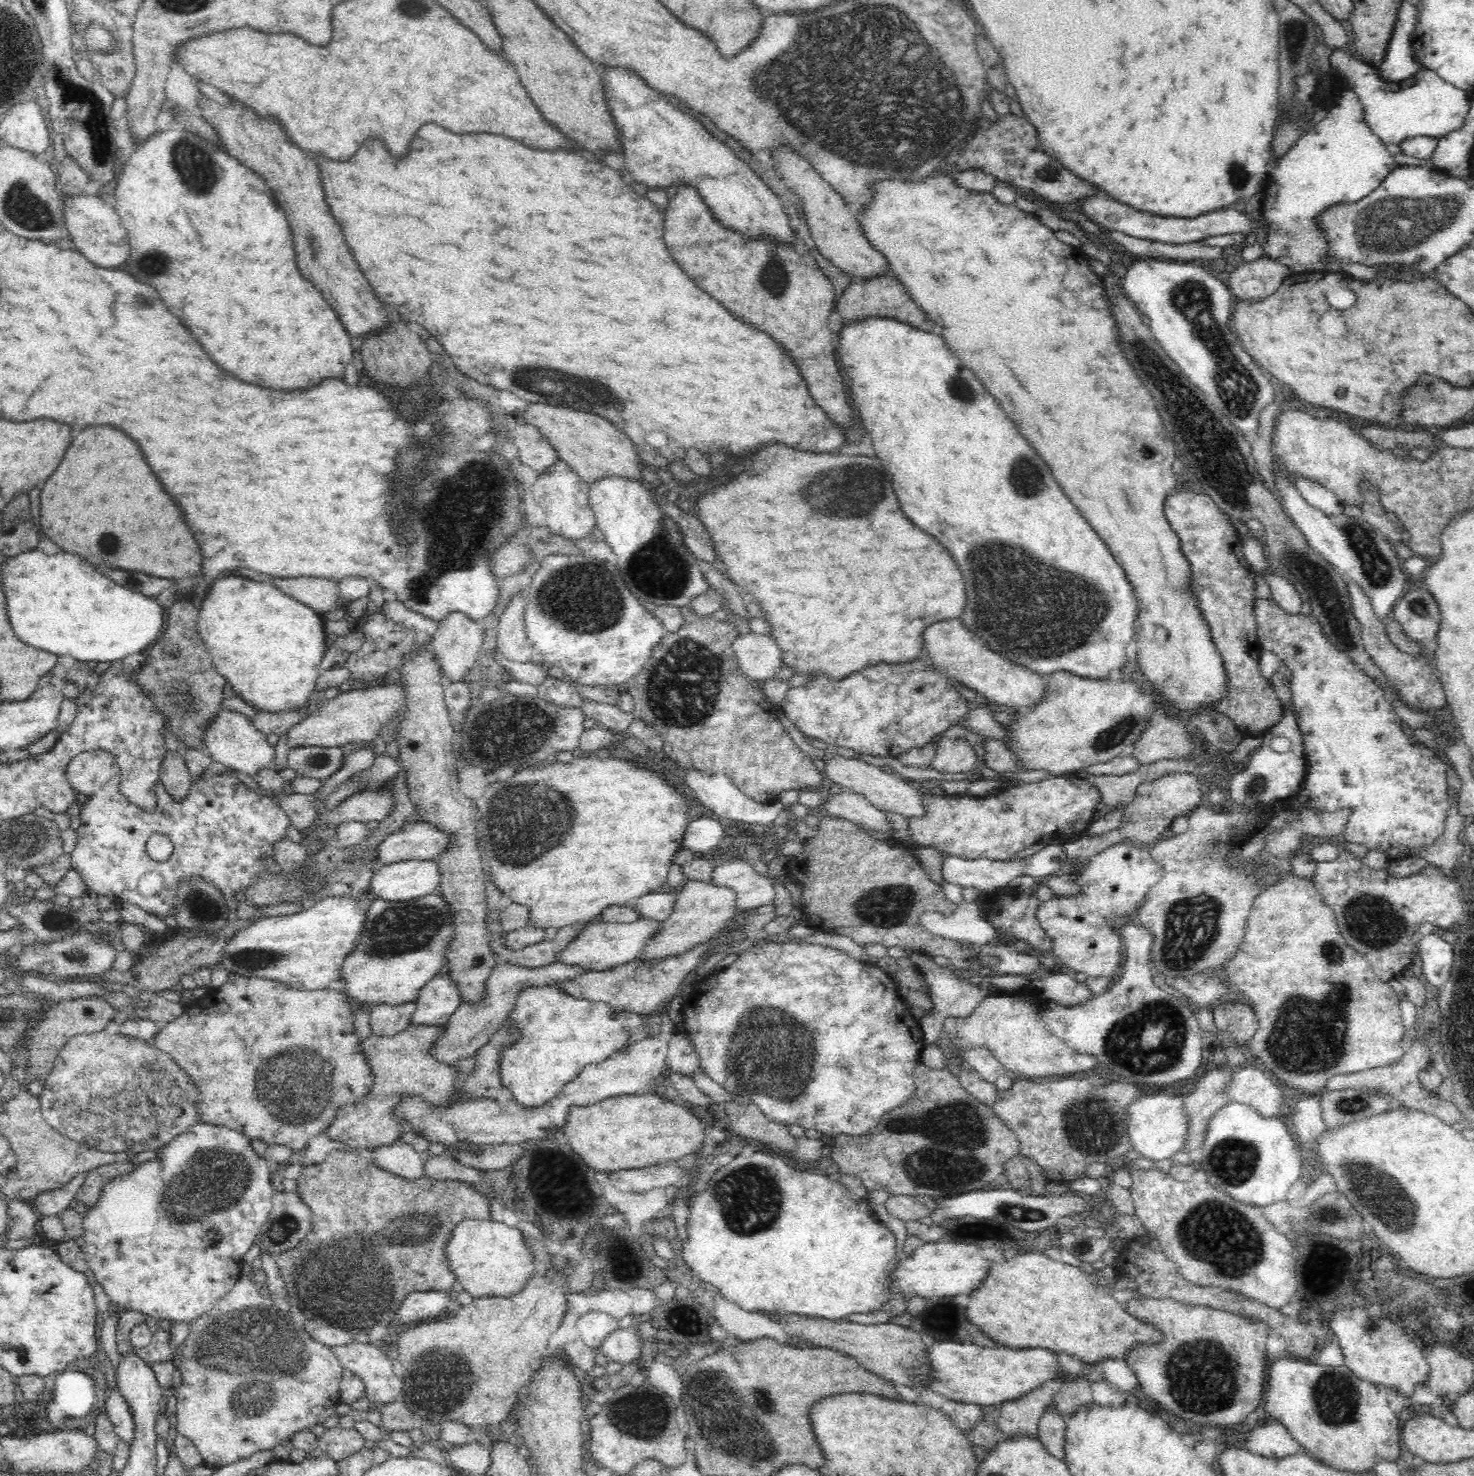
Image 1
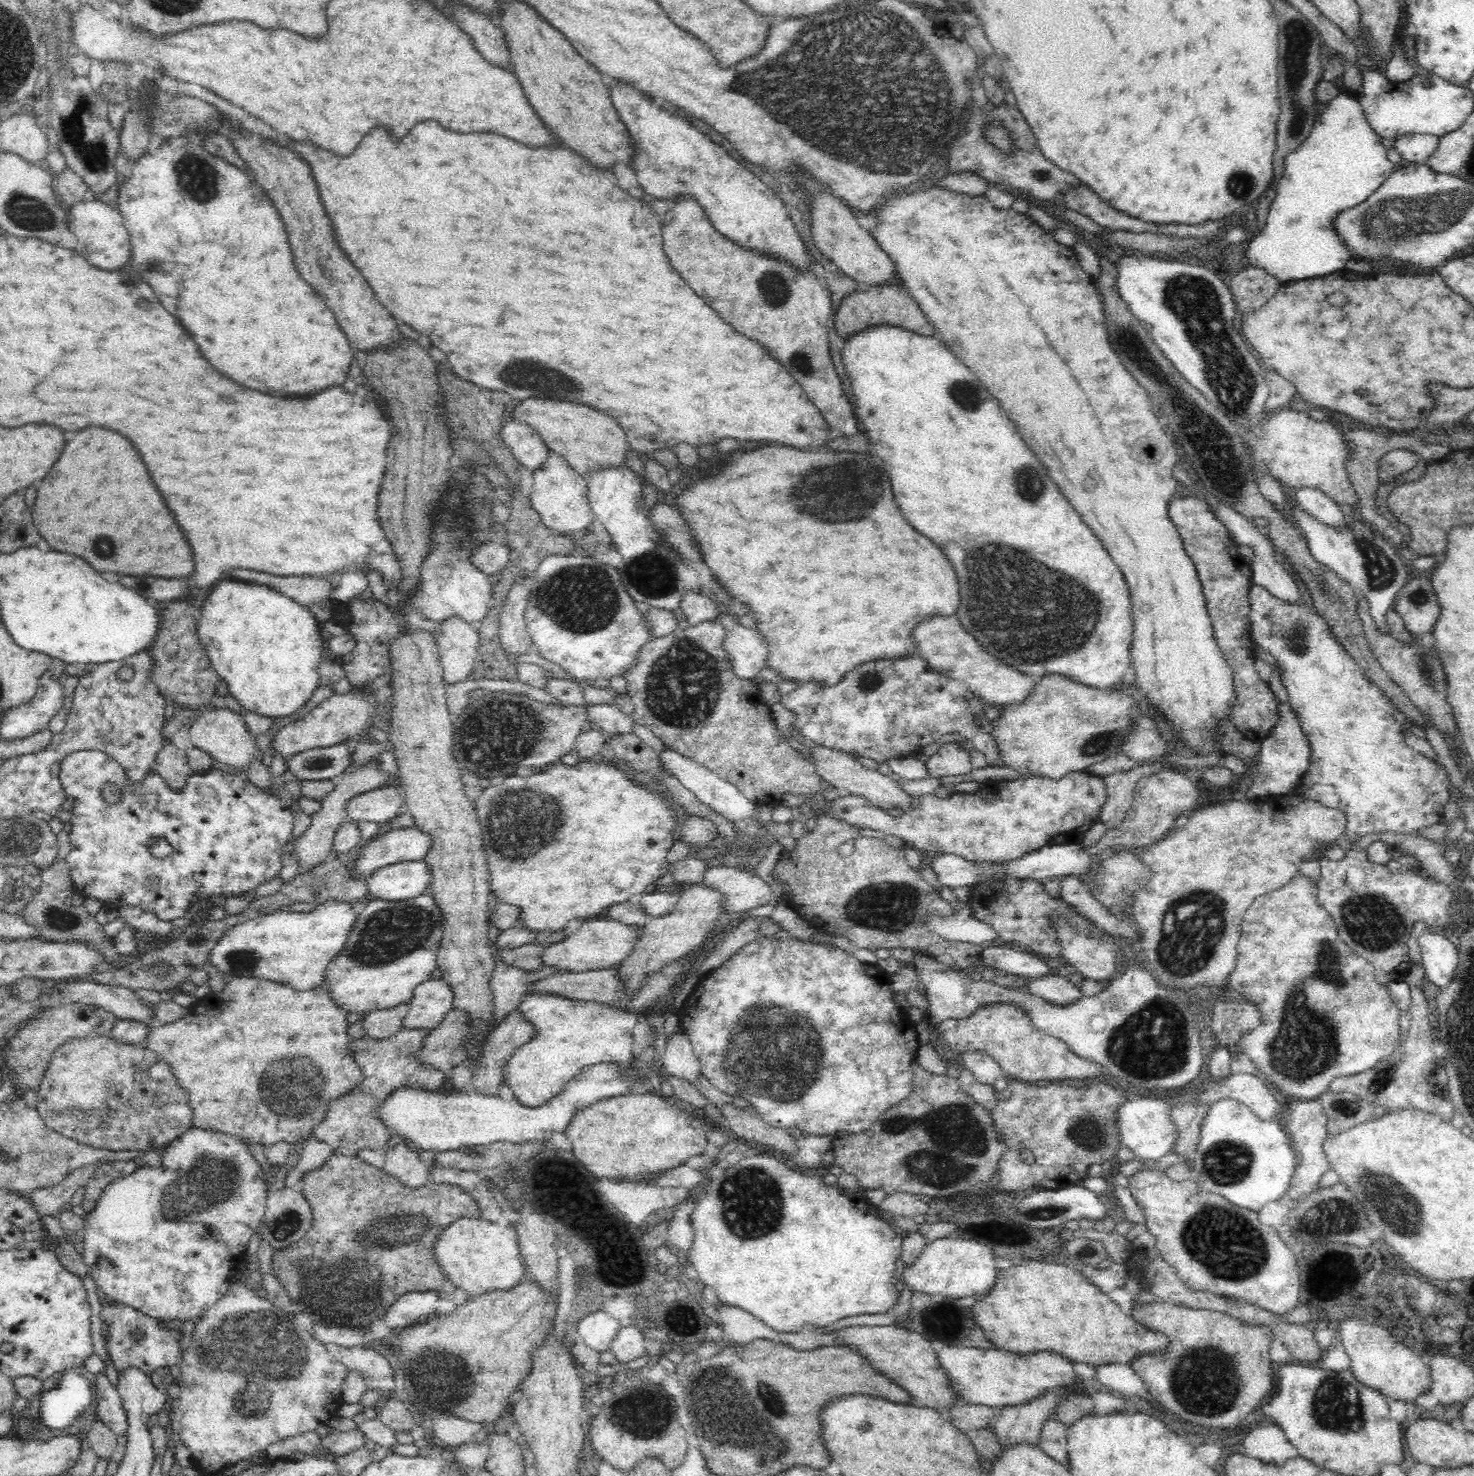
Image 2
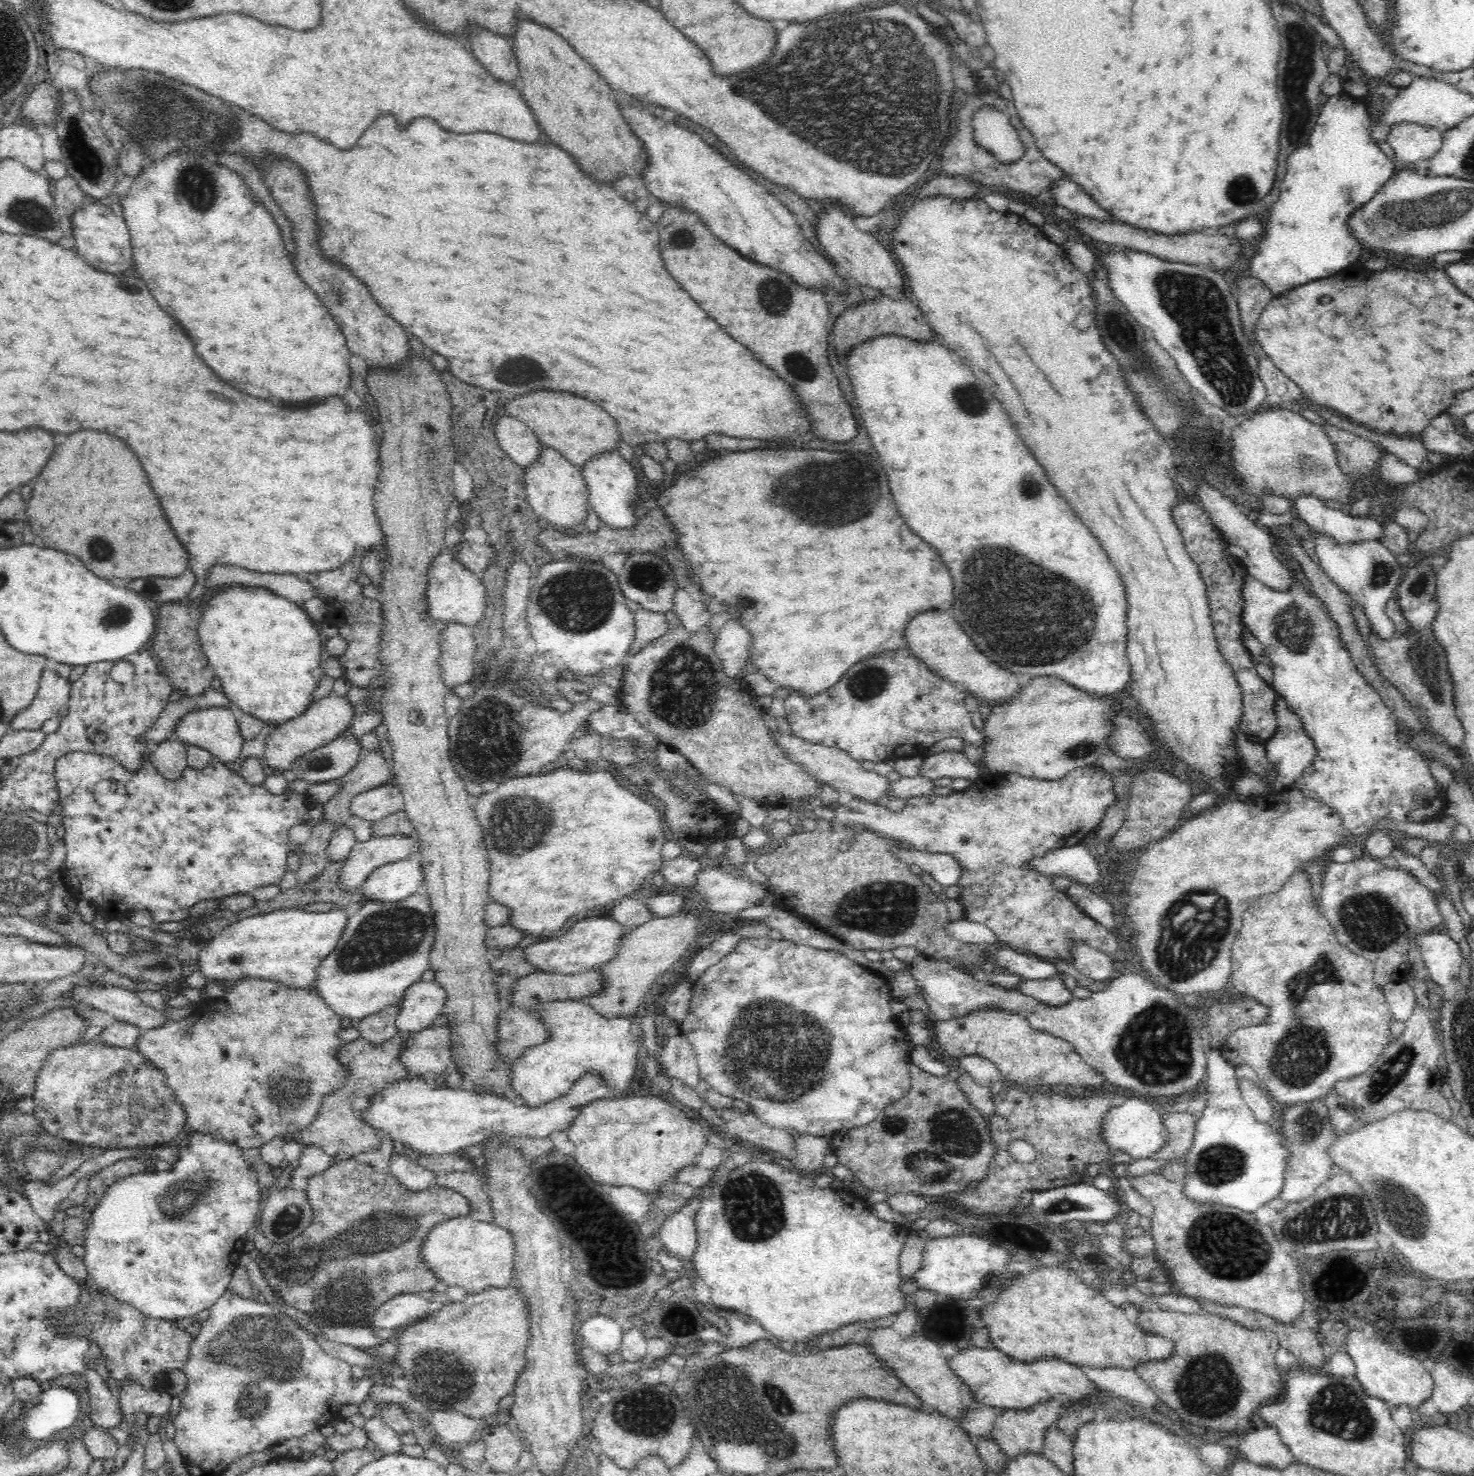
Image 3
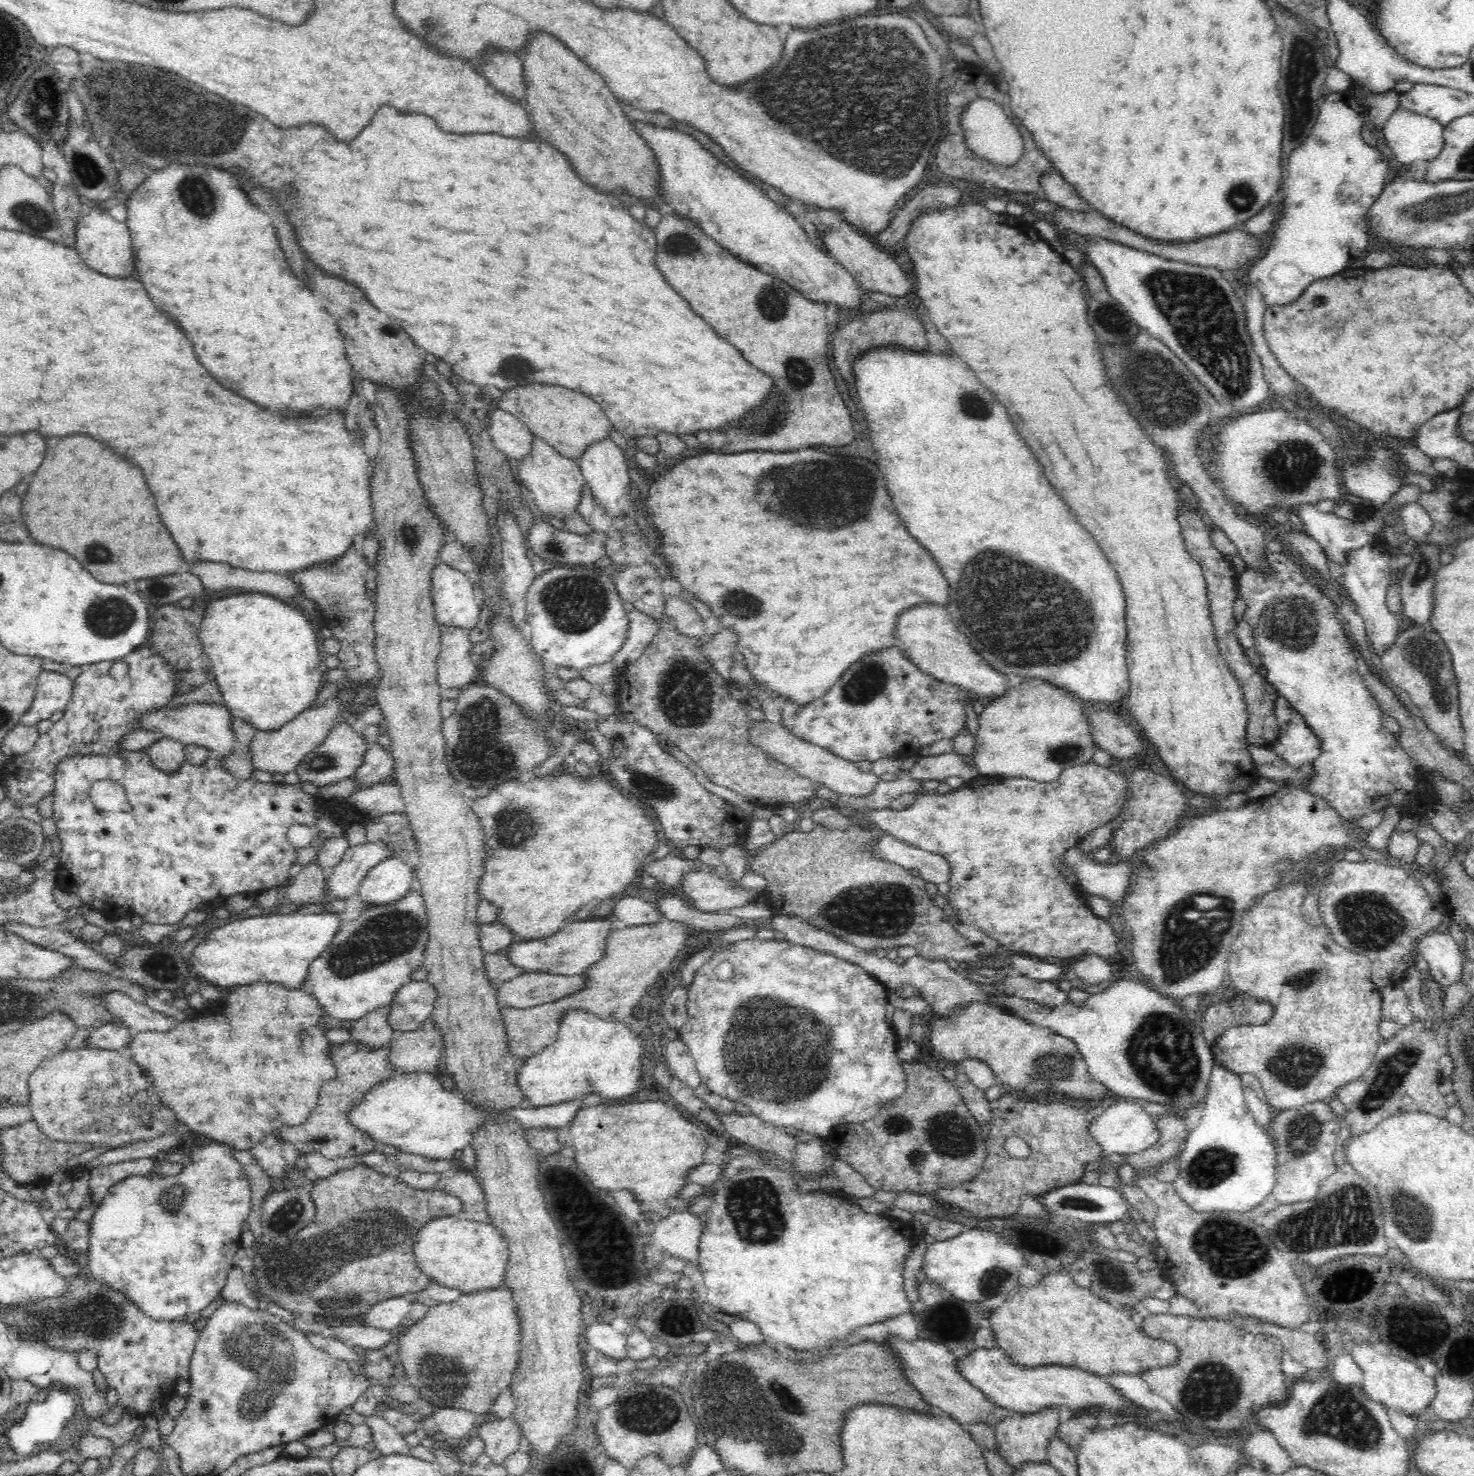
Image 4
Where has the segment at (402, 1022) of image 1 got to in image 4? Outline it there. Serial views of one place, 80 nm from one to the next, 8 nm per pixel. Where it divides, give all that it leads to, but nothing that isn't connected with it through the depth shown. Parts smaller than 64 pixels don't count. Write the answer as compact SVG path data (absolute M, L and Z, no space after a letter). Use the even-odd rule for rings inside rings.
M390 1005L370 1010L353 1024L350 1030L351 1040L364 1043L374 1049L388 1045L390 1040L396 1036L396 1031L388 1023L388 1014L390 1014Z

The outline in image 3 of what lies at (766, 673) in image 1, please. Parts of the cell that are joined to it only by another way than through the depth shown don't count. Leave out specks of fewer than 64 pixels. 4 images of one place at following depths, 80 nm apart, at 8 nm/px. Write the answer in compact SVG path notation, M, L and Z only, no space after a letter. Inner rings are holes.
M728 619L716 634L714 654L722 659L726 676L738 678L750 660L752 634L740 622Z

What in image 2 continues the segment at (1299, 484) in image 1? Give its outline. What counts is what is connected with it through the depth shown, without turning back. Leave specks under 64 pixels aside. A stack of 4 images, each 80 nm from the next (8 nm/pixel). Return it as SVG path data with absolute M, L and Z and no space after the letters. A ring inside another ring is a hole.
M1302 487L1291 495L1296 497L1303 510L1330 526L1340 527L1351 521L1351 517L1344 516L1341 512L1337 502L1320 489Z

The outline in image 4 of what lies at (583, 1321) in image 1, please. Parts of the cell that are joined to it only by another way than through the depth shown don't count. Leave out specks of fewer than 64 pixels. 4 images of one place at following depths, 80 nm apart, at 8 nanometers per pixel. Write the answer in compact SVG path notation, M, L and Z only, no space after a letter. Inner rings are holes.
M597 1320L586 1328L586 1338L592 1349L609 1358L618 1362L628 1358L627 1337L619 1333L611 1322Z

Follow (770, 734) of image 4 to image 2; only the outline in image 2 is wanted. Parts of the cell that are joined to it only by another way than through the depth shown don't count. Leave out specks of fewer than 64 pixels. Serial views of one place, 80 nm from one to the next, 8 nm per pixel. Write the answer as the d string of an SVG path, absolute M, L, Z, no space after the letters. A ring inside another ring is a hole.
M819 745L818 748L810 748L813 758L812 764L816 767L816 773L820 775L823 784L830 784L838 788L846 788L849 794L864 797L874 806L882 809L901 808L904 812L912 810L912 798L910 793L900 787L899 779L895 776L881 774L878 769L870 769L863 766L858 760L851 758L848 753L836 748L826 748Z

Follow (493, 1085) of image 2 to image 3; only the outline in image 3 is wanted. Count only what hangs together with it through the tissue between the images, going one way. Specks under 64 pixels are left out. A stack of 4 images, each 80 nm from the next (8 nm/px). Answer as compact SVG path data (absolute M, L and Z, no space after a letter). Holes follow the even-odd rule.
M510 1005L501 1010L497 1030L496 1054L511 1062L531 1046L542 1044L549 1037L537 1012Z

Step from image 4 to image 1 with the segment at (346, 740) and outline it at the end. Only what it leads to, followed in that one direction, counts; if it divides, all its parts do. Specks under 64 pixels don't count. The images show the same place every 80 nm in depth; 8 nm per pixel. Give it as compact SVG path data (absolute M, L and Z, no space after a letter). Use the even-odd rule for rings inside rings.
M301 746L289 750L287 765L302 777L328 778L343 763L342 747Z

